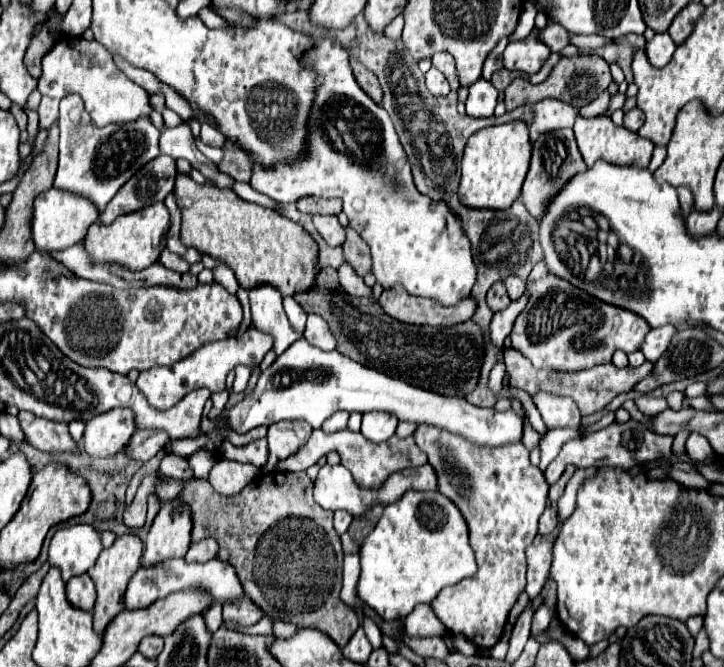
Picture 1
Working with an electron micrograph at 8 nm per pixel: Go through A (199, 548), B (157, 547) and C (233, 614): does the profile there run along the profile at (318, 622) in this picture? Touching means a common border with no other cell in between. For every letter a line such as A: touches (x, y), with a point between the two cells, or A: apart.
A: touches (209, 537)
B: touches (191, 516)
C: touches (255, 603)

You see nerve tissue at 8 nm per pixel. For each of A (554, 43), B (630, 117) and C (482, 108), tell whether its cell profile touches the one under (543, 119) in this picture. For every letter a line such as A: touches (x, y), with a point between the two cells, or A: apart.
A: apart
B: apart
C: apart

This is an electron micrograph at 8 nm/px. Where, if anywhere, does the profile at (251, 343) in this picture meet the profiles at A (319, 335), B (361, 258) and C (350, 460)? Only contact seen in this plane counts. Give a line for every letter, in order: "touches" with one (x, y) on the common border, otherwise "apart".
A: apart
B: apart
C: apart

